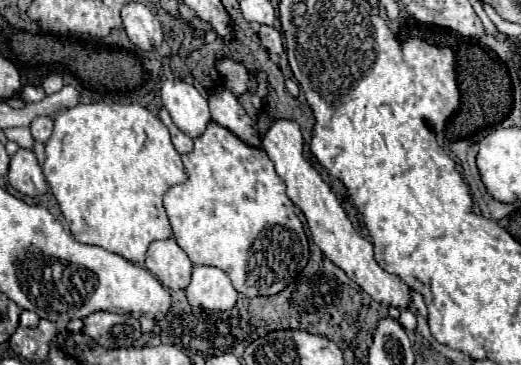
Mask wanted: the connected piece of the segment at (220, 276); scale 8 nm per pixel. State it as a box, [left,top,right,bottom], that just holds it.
[185,266,237,312]

